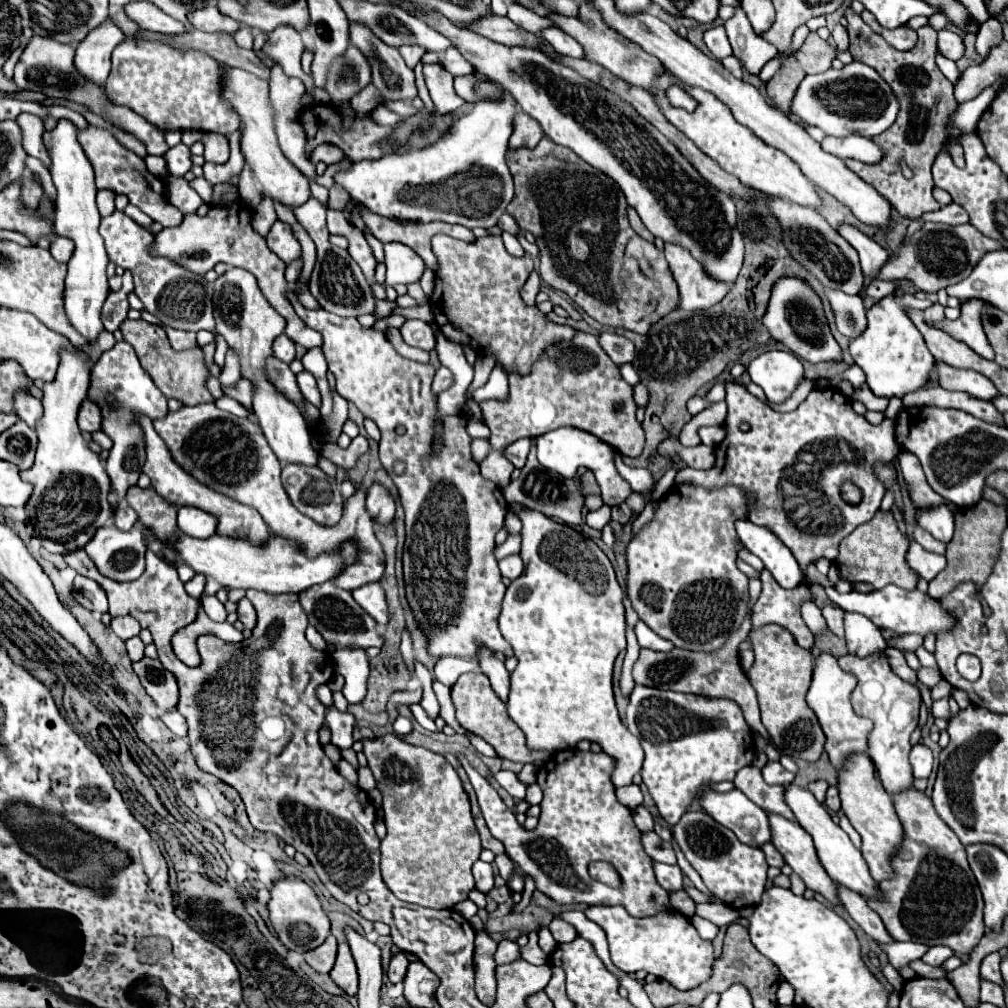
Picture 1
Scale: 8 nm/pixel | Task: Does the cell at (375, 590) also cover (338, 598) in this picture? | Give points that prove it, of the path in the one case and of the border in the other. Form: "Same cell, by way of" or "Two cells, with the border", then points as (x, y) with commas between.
Two cells, with the border (352, 592), (355, 601), (371, 615), (374, 622), (377, 622), (380, 628)

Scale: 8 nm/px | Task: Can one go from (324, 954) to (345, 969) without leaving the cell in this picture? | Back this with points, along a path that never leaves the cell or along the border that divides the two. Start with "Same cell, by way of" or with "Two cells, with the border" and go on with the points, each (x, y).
Two cells, with the border (330, 974), (330, 972), (333, 970), (337, 958), (338, 942)

